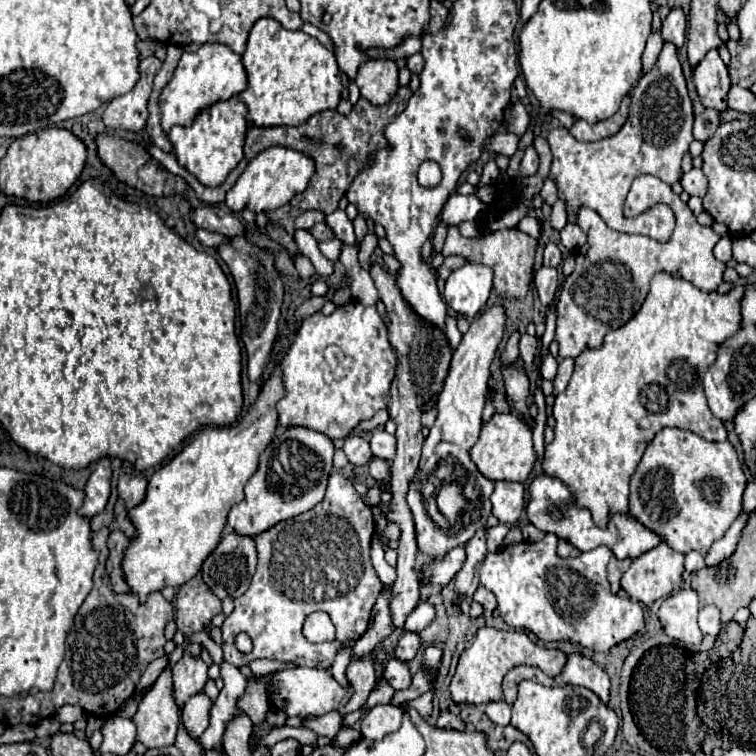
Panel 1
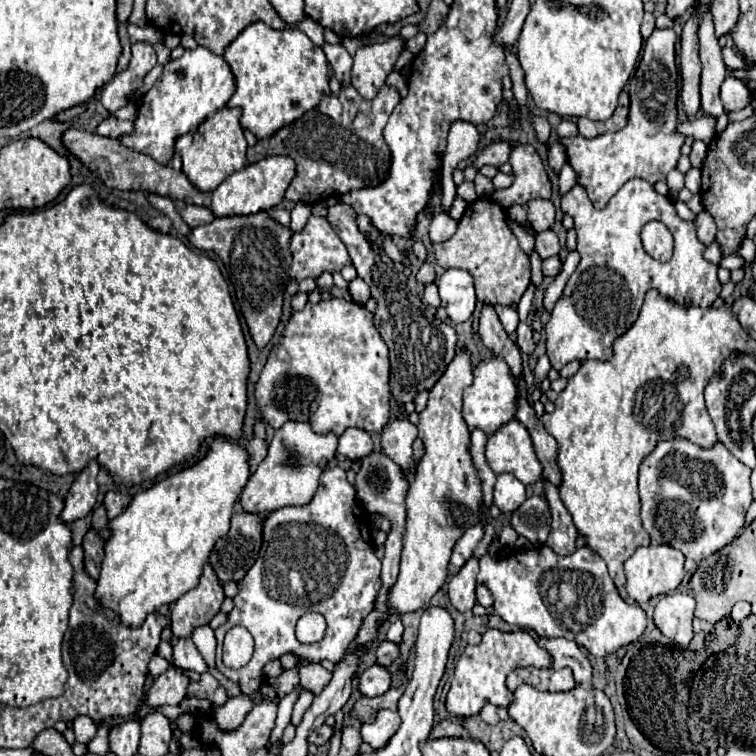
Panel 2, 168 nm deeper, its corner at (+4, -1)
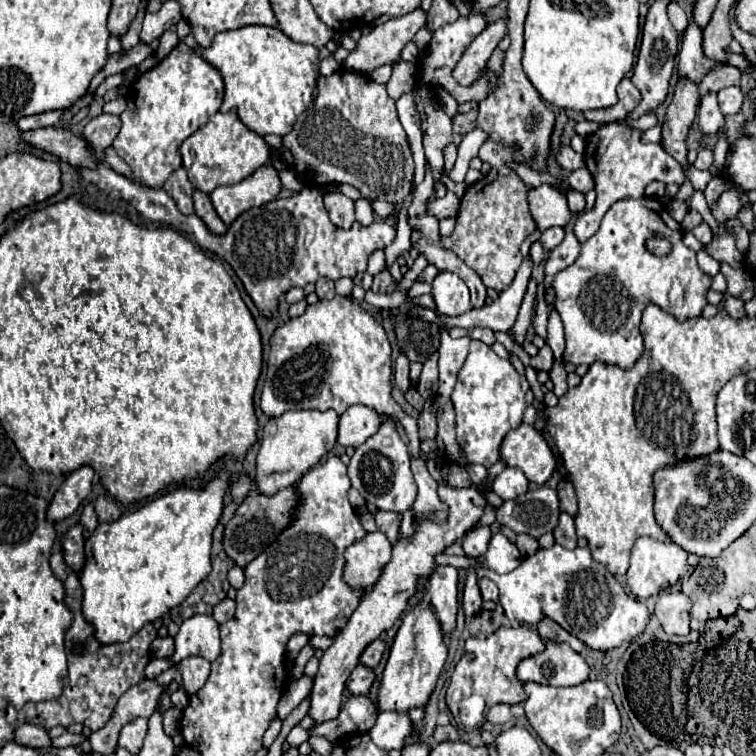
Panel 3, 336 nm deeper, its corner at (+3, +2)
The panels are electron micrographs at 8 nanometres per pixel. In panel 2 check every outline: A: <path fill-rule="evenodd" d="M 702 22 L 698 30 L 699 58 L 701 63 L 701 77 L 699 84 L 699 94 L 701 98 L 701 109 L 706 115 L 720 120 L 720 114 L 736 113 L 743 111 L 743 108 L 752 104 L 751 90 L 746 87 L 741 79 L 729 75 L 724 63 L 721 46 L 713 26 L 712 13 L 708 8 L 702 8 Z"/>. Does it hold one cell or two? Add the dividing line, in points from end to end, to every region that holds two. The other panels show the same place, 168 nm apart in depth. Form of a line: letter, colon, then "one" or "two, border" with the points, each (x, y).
A: two, border (729, 75), (722, 82), (719, 91), (721, 104), (726, 113)

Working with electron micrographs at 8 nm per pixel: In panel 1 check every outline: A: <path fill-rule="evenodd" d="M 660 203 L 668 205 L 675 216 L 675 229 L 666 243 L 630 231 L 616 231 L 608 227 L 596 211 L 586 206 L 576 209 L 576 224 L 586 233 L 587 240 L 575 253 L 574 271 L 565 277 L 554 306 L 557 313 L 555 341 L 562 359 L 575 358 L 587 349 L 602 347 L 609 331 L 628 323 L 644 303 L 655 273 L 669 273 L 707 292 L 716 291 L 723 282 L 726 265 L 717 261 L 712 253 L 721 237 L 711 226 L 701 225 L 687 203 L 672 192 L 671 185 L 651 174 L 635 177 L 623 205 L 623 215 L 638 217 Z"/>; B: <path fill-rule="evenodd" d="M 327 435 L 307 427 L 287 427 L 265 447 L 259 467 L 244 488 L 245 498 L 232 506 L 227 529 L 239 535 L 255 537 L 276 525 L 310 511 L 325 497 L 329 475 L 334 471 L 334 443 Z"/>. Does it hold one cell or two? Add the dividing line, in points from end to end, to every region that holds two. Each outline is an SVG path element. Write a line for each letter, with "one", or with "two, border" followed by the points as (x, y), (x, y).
A: one
B: one

